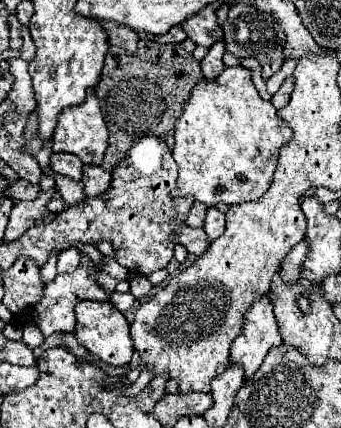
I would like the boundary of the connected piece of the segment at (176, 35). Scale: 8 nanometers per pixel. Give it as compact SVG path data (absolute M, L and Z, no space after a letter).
M175 25L173 29L169 29L169 33L161 35L161 37L149 37L153 41L161 41L161 43L183 43L187 39L185 31L181 29L181 25Z

